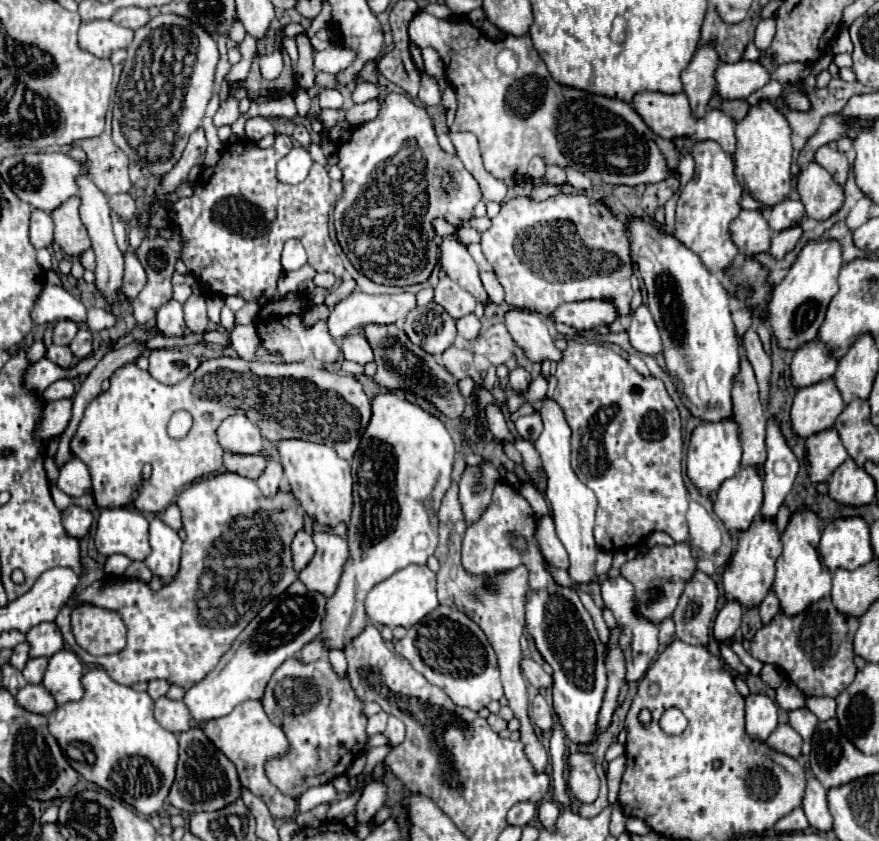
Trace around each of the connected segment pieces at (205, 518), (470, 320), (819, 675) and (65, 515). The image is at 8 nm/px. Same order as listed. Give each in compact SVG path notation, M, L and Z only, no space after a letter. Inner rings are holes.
M224 472L202 478L196 484L192 482L178 496L176 504L182 510L182 524L186 530L176 580L170 580L170 584L162 586L156 594L150 594L150 586L142 580L126 576L106 576L84 588L78 596L80 602L90 602L120 612L128 628L128 644L120 654L98 658L88 654L76 644L72 636L70 608L64 606L56 616L56 624L64 636L64 642L80 656L80 660L84 664L98 662L98 666L102 666L112 676L112 680L124 686L164 678L170 684L192 688L208 672L214 670L214 666L228 652L238 634L250 624L250 620L298 578L292 568L290 544L296 532L304 528L304 516L296 512L296 498L290 492L278 490L274 496L264 498L258 492L254 480L248 480L246 476L234 472ZM236 516L256 518L256 584L244 584L248 586L244 588L244 596L240 596L240 600L230 600L230 606L216 606L216 616L202 616L196 602L196 592L200 586L200 576L204 572L206 552L212 542L220 538L224 530L228 530L228 524Z
M468 314L468 316L462 316L456 320L456 328L458 328L458 334L468 338L468 340L474 340L482 328L480 320L476 318L476 314Z
M826 596L796 616L786 616L782 610L764 624L750 642L750 654L764 664L776 666L788 680L792 680L804 696L836 698L856 674L854 664L854 634L858 618L844 616Z
M70 506L62 512L62 522L70 536L82 538L88 532L88 528L92 526L92 512L82 506Z

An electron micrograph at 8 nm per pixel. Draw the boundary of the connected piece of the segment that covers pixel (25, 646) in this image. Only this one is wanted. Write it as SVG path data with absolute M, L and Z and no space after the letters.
M22 642L22 644L18 644L16 648L14 648L14 654L12 654L12 658L10 658L10 664L14 666L14 668L24 668L26 666L26 662L28 662L28 658L30 658L30 644L28 642Z

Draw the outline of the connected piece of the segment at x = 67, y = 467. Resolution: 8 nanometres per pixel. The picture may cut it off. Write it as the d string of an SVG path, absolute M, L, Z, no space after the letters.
M72 456L62 468L60 468L60 478L58 478L58 488L66 492L68 496L84 496L92 494L92 476L88 466Z

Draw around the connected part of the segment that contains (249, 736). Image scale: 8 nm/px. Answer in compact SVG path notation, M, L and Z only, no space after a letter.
M246 700L244 704L238 704L230 714L208 720L204 724L204 732L236 764L242 786L264 800L272 818L288 820L296 814L298 798L282 794L266 776L266 762L272 758L284 758L290 750L290 742L288 742L284 730L270 722L260 700Z

